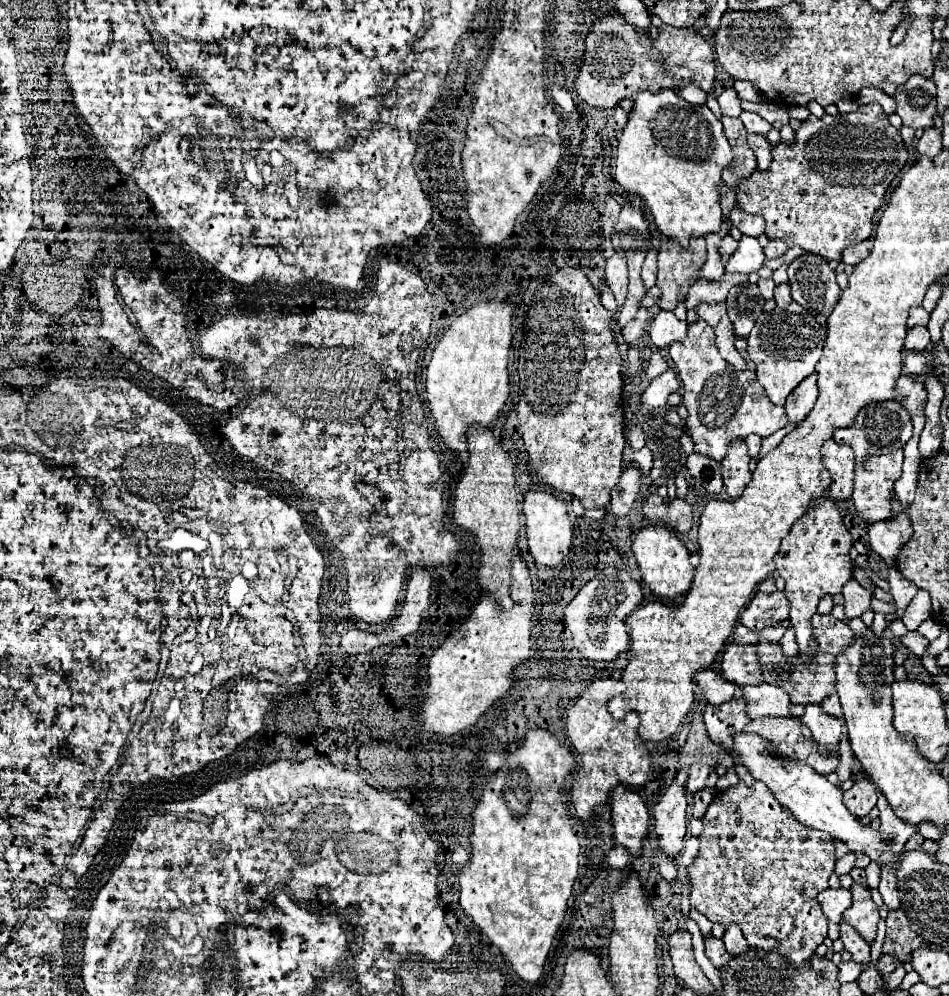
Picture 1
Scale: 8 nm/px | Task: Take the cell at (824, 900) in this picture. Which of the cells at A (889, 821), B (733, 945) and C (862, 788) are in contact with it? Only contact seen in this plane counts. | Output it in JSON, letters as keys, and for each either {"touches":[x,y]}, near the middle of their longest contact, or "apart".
{"A":"apart","B":"apart","C":"apart"}

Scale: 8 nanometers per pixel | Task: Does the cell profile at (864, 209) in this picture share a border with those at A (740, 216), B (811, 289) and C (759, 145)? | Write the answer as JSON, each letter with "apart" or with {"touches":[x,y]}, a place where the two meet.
{"A":{"touches":[753,214]},"B":{"touches":[817,255]},"C":{"touches":[770,161]}}

